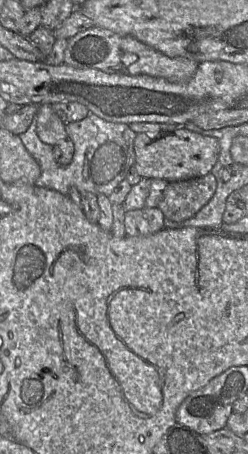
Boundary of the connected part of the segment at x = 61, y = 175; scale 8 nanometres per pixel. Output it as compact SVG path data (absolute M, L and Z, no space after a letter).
M38 114L29 128L19 135L27 151L40 167L40 176L35 185L68 195L71 188L80 192L91 192L95 195L109 196L116 186L126 177L135 163L134 140L137 135L126 123L106 121L95 114L76 122L67 123L66 131L74 145L71 162L66 166L59 165L54 158L53 146L42 142L37 135Z

